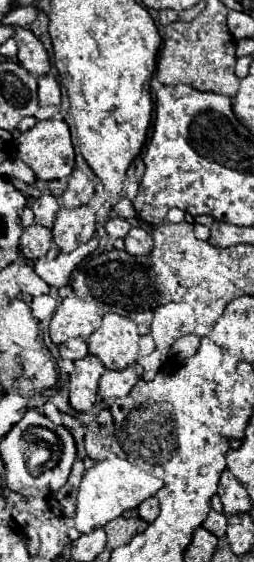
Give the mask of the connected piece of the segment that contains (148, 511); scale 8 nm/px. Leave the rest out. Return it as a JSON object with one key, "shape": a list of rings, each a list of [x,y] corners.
{"shape":[[[151,495],[151,497],[147,497],[137,509],[139,509],[139,517],[141,517],[141,519],[153,521],[153,519],[159,515],[159,501],[157,501],[155,495]]]}

